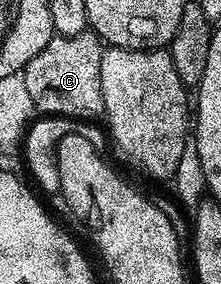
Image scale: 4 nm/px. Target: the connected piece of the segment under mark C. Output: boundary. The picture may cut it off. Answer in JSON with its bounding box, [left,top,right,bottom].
[21,32,106,120]

